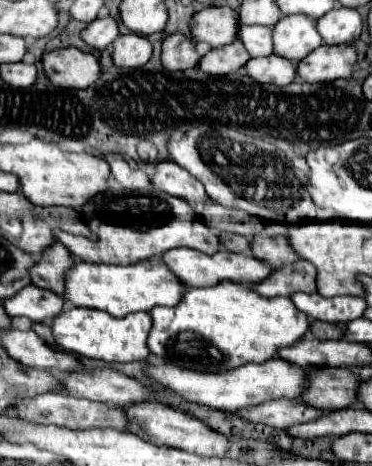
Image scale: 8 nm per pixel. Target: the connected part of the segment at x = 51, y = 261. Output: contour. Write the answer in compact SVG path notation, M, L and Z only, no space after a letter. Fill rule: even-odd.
M53 242L41 252L39 258L35 258L35 264L29 270L31 282L39 288L47 288L55 294L61 294L61 278L69 262L73 262L69 250L61 242Z

